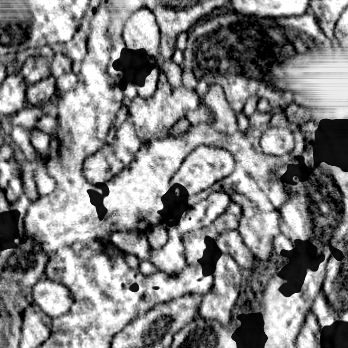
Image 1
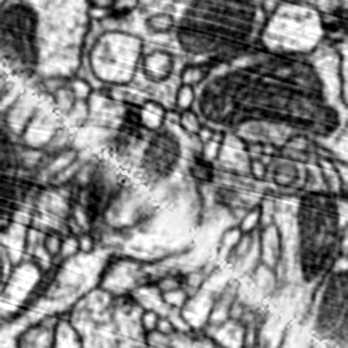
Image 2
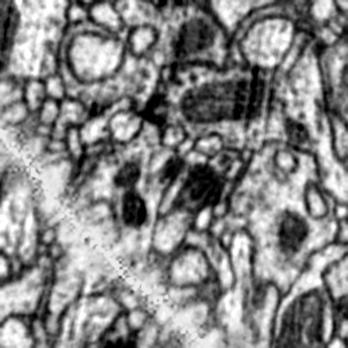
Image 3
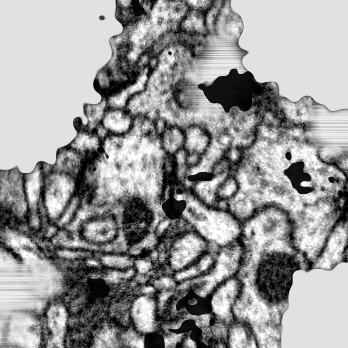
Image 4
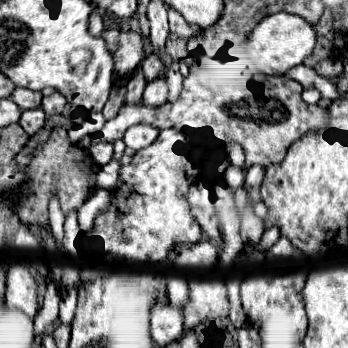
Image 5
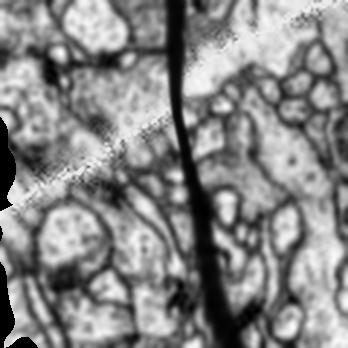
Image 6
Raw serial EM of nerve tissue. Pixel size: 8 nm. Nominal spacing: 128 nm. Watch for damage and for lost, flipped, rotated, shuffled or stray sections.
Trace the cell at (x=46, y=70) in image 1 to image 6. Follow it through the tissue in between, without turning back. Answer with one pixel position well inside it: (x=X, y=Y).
(x=296, y=87)

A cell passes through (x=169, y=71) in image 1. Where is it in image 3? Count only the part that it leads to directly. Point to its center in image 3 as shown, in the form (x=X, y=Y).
(x=174, y=135)

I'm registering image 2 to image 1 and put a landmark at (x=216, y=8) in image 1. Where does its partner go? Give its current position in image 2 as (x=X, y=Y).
(x=243, y=50)

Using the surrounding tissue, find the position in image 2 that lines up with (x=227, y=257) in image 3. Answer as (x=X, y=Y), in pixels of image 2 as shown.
(x=265, y=253)

